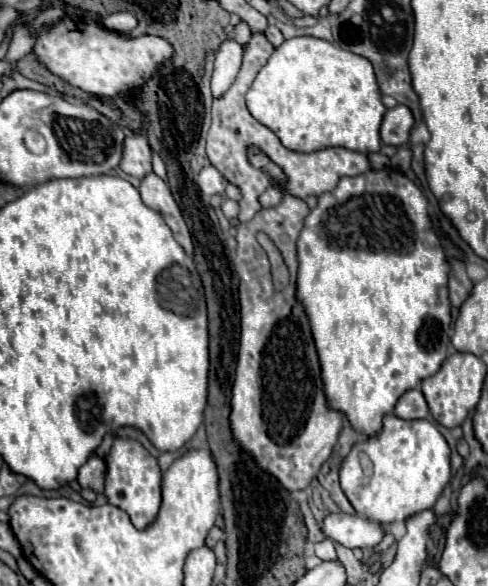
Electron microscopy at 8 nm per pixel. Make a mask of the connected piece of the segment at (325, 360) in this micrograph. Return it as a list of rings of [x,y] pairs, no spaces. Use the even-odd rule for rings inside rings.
[[[371,169],[355,177],[343,177],[339,187],[323,193],[317,207],[307,215],[297,239],[297,257],[297,291],[311,319],[329,405],[343,411],[357,431],[375,435],[397,399],[425,377],[435,375],[447,357],[451,333],[447,281],[451,265],[431,227],[427,199],[399,169]]]

